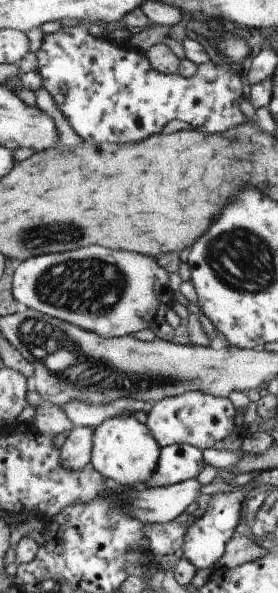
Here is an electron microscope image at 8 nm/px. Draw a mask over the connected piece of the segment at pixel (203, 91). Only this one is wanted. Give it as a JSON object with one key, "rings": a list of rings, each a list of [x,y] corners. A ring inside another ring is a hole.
{"rings":[[[81,22],[44,35],[40,49],[33,56],[36,58],[35,68],[44,80],[42,86],[51,94],[56,106],[84,142],[141,142],[157,132],[163,132],[163,128],[173,120],[188,122],[195,130],[211,137],[223,134],[233,126],[241,127],[249,122],[241,110],[243,90],[239,80],[240,73],[233,74],[231,68],[225,65],[226,59],[218,64],[211,61],[200,64],[198,73],[191,78],[179,73],[168,75],[153,68],[146,52],[131,49],[126,44],[118,44],[109,38],[95,37],[89,34],[87,25],[81,25]]]}

